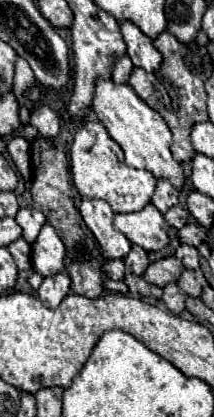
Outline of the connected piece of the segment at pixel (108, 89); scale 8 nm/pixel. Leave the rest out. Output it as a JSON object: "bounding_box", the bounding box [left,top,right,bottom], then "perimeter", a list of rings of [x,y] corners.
{"bounding_box":[93,80,185,190],"perimeter":[[[97,80],[95,98],[93,98],[93,112],[107,128],[109,136],[123,148],[125,152],[125,164],[133,168],[149,170],[157,180],[165,178],[169,180],[177,190],[185,184],[185,174],[179,162],[171,156],[171,130],[165,124],[165,120],[149,108],[131,86],[127,84],[115,84],[113,80]]]}

